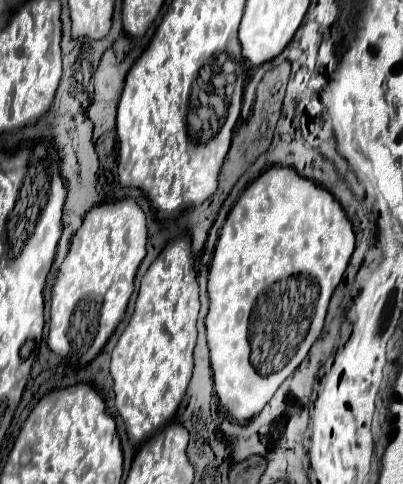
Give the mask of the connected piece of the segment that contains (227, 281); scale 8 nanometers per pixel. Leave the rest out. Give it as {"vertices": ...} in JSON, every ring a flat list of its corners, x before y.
{"vertices":[[274,165,244,189,226,217,208,273,210,311,206,315,206,337,212,379,220,405,232,419,244,423,258,415,282,381,308,355,322,331,330,297,348,267,352,251,354,231,340,203,324,187,300,177,292,167]]}

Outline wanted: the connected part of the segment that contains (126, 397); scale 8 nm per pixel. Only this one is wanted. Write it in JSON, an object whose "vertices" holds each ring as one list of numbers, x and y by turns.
{"vertices":[[176,237,146,271,136,299,136,311,112,351,110,375,114,379,116,409,126,423,132,445,144,443,162,423,170,421,186,393,192,377,198,311,198,281,190,237]]}

